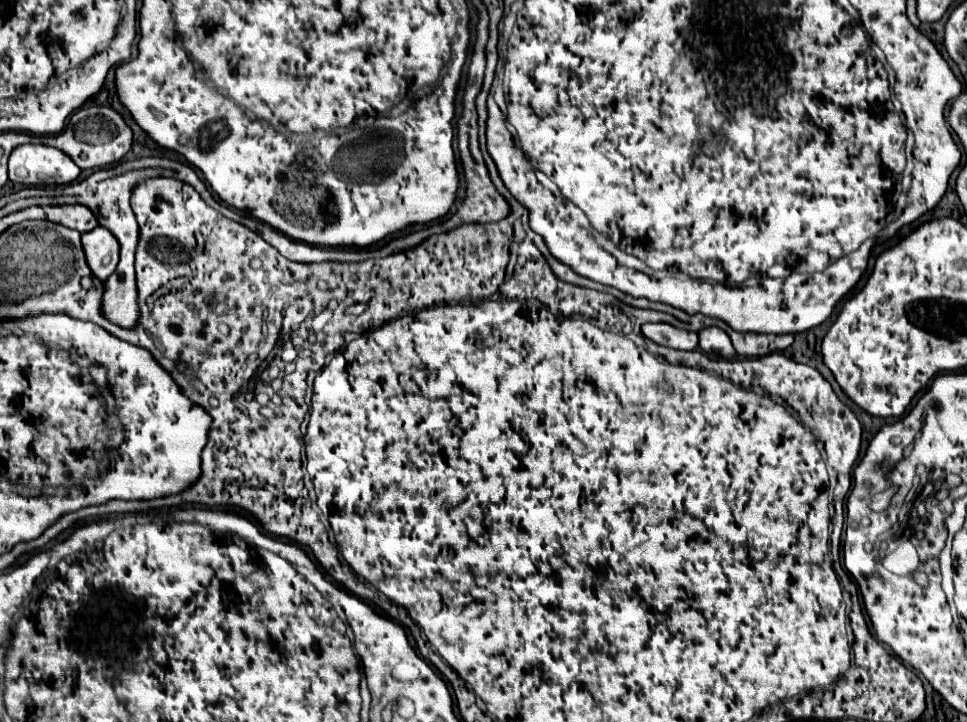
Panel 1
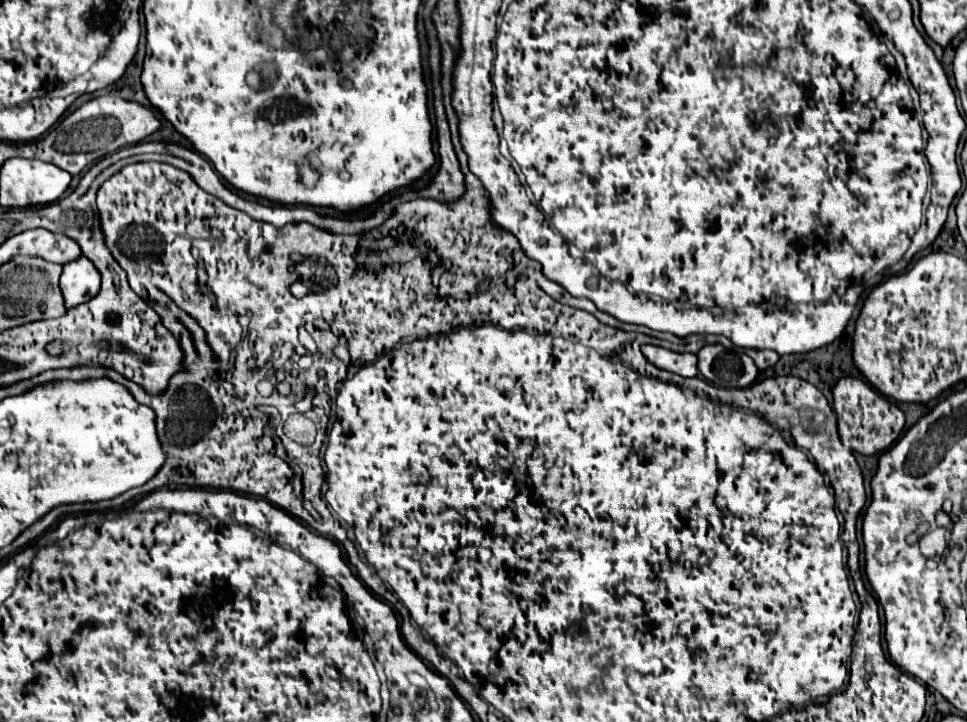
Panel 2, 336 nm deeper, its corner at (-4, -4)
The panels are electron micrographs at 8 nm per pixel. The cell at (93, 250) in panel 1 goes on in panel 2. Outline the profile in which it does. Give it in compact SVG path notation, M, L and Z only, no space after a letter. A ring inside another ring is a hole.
M80 256L74 264L66 264L60 276L60 290L66 308L74 308L78 304L88 302L98 294L100 276L90 260Z

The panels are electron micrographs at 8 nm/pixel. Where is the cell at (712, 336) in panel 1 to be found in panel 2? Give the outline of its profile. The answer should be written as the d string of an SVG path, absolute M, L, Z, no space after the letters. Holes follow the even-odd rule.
M710 344L698 352L698 370L704 380L718 388L746 388L758 376L750 356L720 344Z

